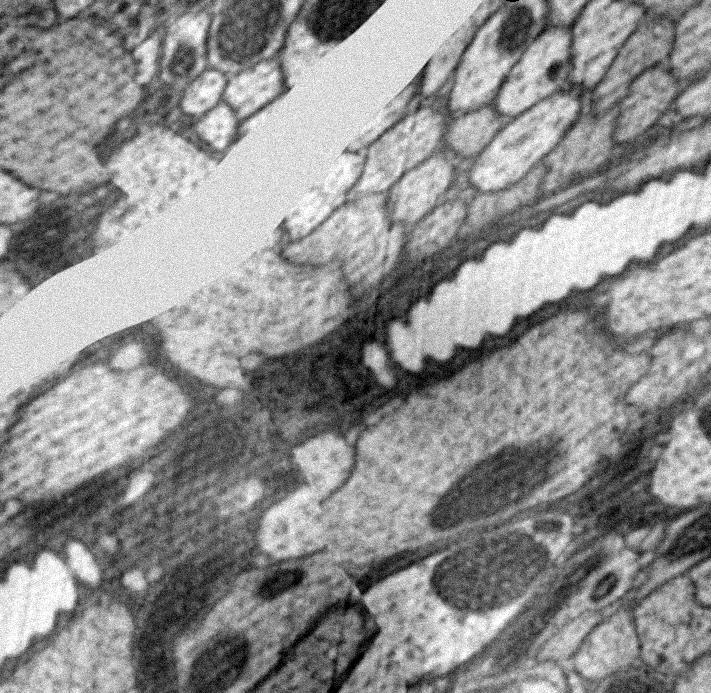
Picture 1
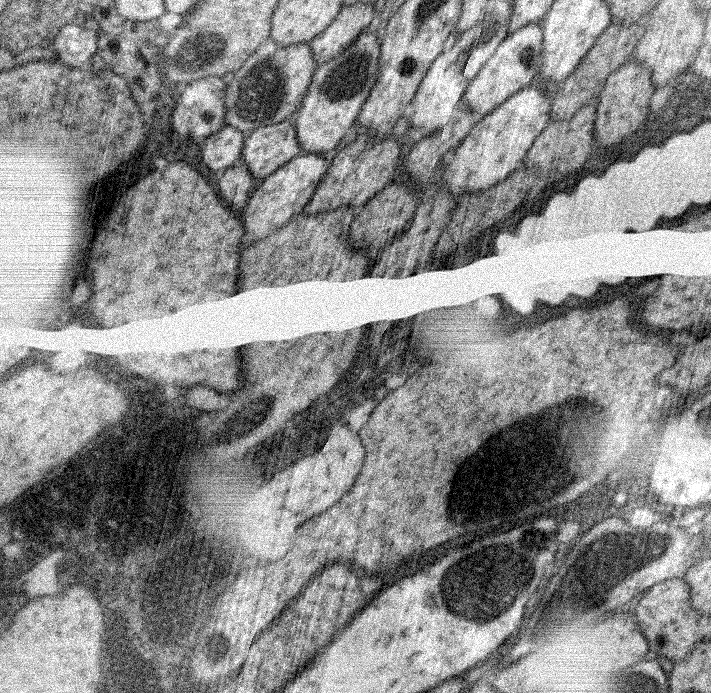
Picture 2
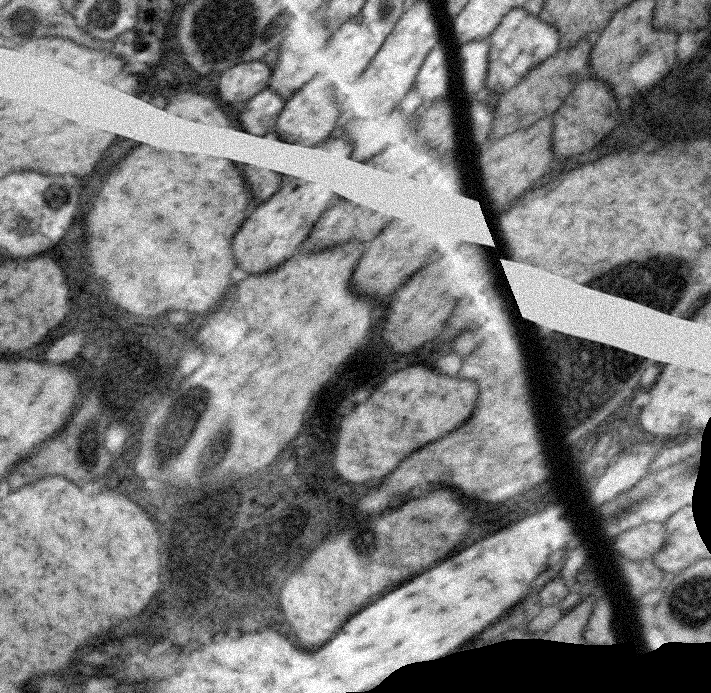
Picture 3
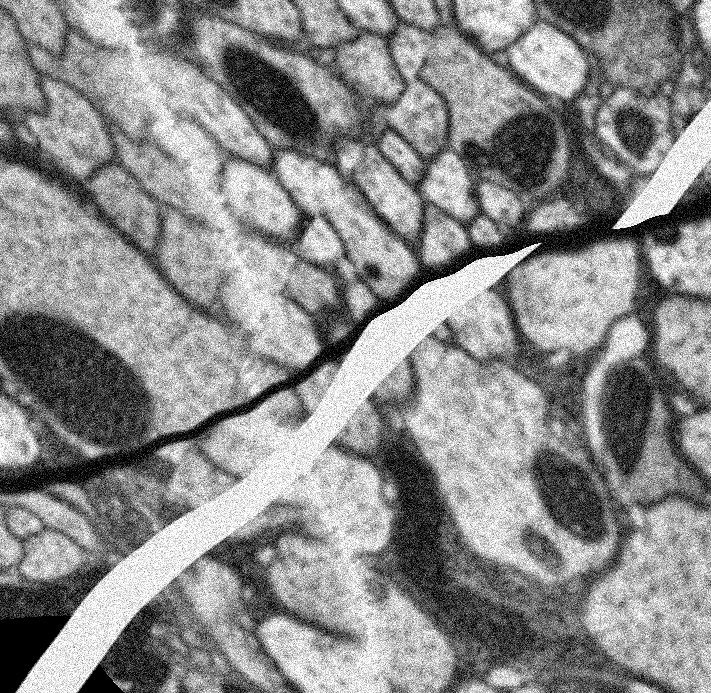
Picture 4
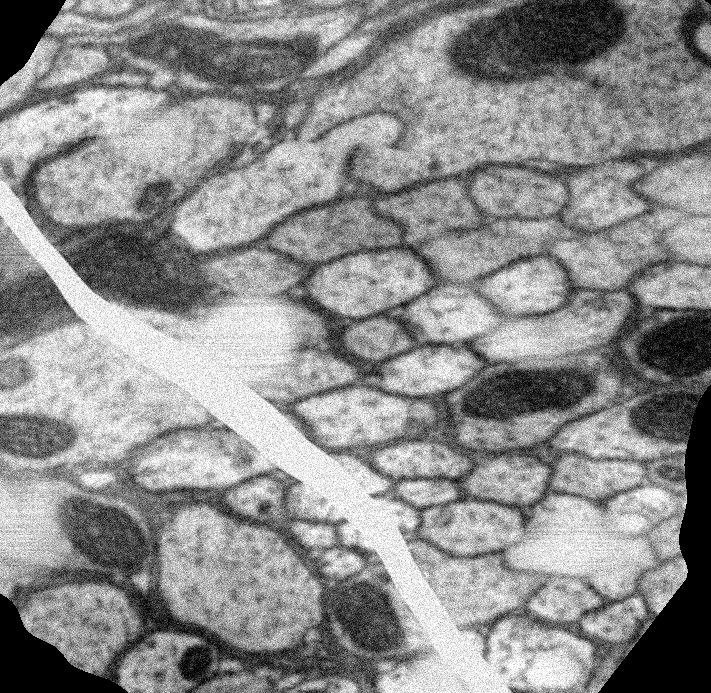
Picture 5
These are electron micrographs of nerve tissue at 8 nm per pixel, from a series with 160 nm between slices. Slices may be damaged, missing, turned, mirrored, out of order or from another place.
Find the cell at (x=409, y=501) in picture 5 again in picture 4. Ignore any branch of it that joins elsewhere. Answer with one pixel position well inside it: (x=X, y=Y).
(x=402, y=156)

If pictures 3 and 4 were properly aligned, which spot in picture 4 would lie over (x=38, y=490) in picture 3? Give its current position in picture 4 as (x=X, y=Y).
(x=694, y=536)

